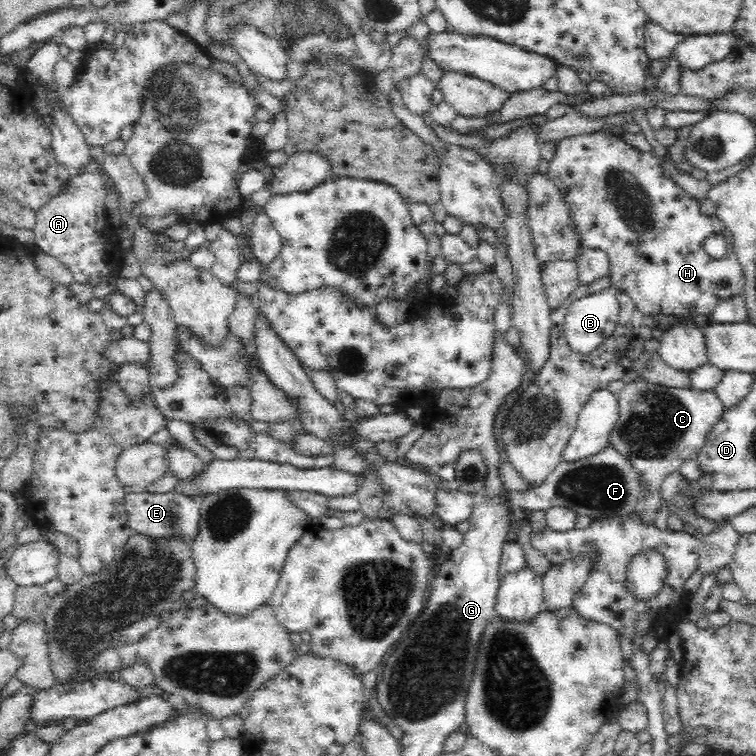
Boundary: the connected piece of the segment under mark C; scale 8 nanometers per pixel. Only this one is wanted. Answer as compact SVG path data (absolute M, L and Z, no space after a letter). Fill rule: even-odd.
M635 378L616 396L619 419L611 430L609 442L641 470L650 498L639 509L643 522L654 523L655 514L660 511L660 487L664 478L678 471L684 460L696 459L708 430L720 420L725 408L714 391L680 389Z

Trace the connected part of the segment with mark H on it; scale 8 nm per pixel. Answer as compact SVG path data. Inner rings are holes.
M595 131L593 134L571 135L557 143L555 154L550 164L548 164L547 178L552 182L558 193L562 195L562 201L568 207L568 215L572 219L574 231L579 237L580 248L582 250L600 250L608 256L609 276L612 286L630 295L632 302L638 307L643 315L653 316L655 314L680 314L693 318L696 315L711 315L714 307L722 299L743 294L745 276L739 260L732 253L734 238L731 232L722 224L722 221L715 215L705 215L700 211L699 201L692 198L684 189L675 184L670 178L666 178L659 159L648 152L641 152L628 145L621 136L612 136L612 133L605 131ZM710 234L720 234L728 244L728 255L722 258L712 258L704 251L704 240Z

